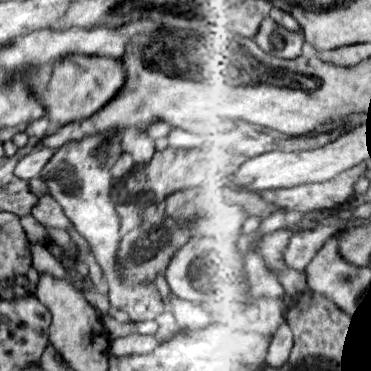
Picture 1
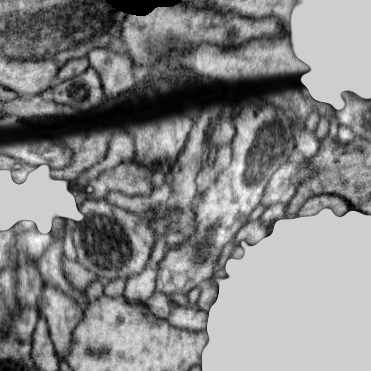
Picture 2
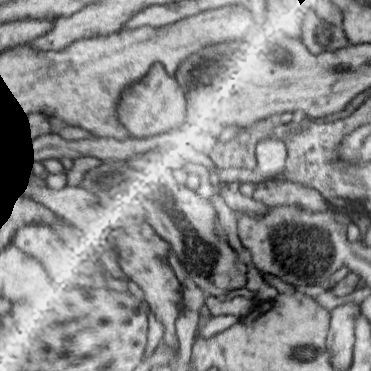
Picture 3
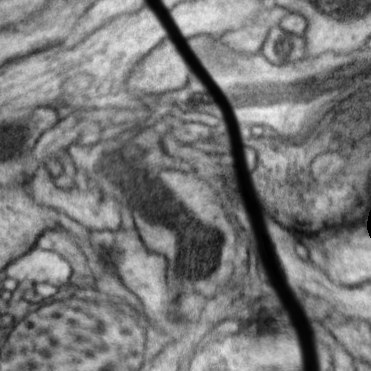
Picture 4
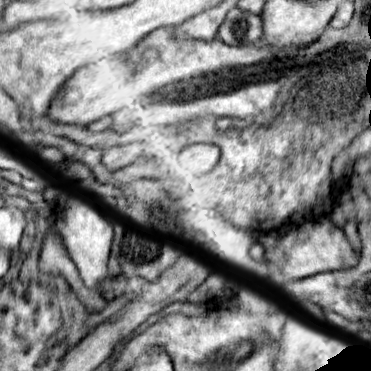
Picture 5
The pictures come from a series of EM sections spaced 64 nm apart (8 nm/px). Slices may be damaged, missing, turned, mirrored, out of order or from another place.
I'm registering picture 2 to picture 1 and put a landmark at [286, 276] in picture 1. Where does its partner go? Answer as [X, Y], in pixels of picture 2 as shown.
[36, 247]

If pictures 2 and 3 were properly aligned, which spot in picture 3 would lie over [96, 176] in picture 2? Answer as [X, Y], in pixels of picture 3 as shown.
[301, 183]

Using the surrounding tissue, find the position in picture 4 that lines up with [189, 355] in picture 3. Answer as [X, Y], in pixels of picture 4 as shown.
[187, 368]

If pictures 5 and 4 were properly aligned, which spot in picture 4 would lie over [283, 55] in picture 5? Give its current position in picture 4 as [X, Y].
[318, 77]

